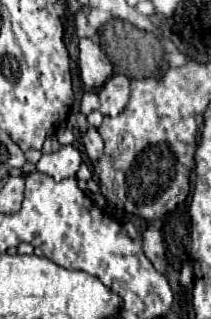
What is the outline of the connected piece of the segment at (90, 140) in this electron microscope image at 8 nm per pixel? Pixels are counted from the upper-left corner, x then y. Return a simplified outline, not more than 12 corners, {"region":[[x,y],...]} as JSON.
{"region":[[88,127],[82,145],[92,161],[100,159],[104,141],[96,127]]}

